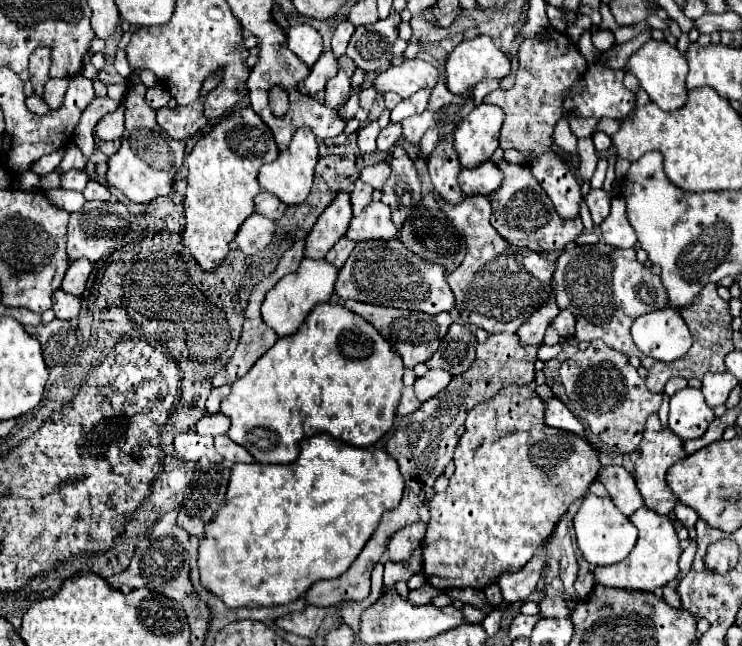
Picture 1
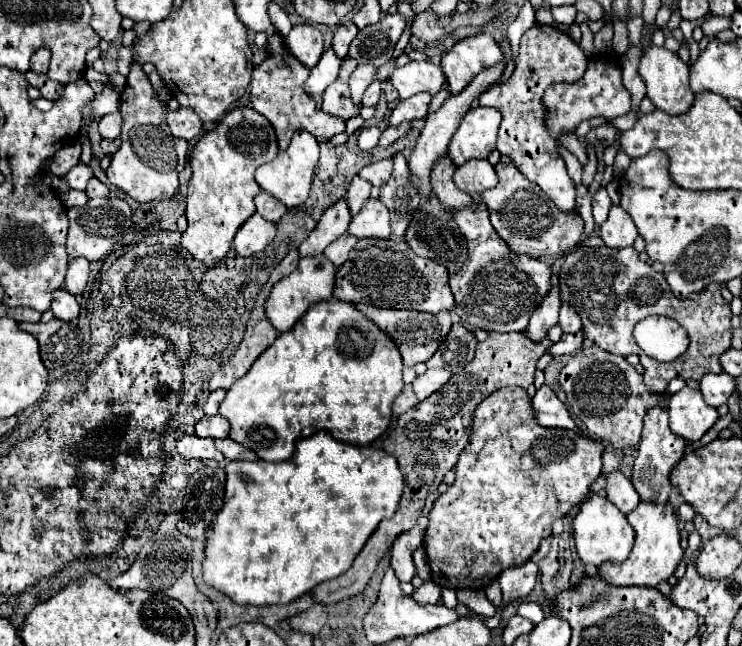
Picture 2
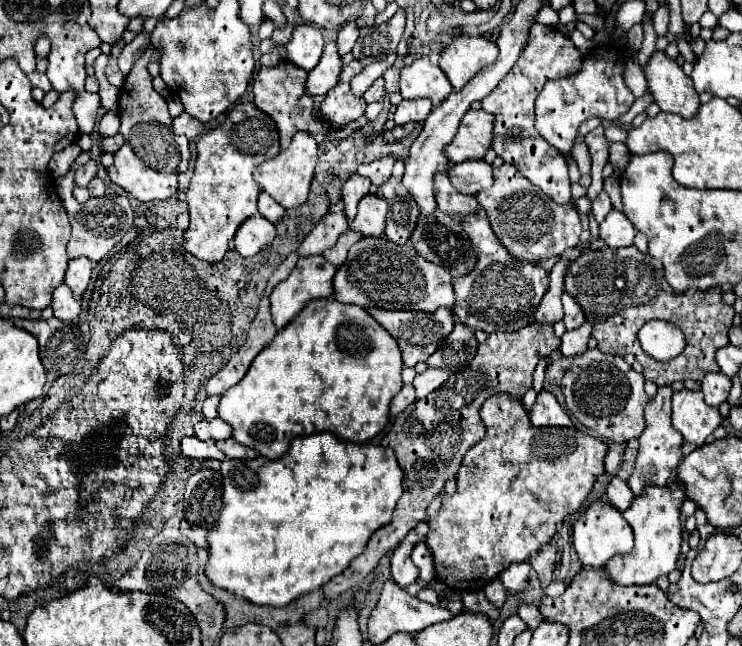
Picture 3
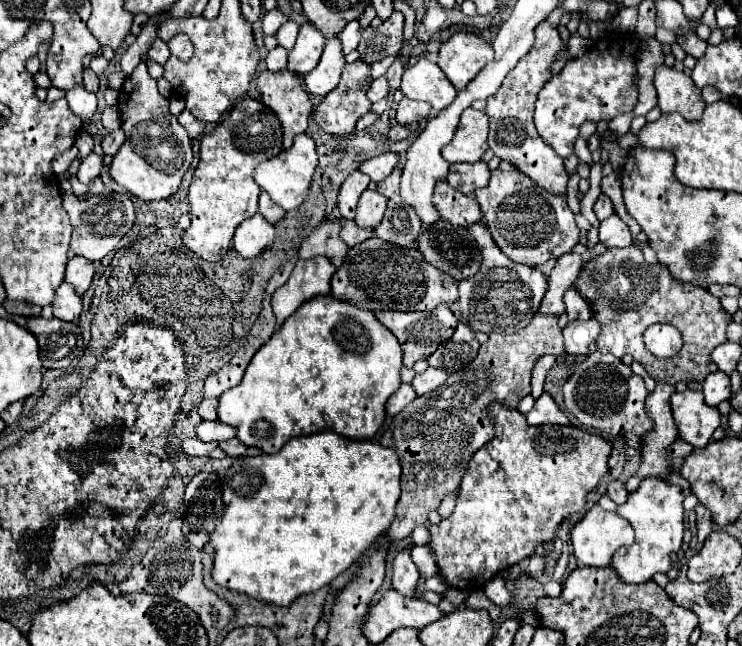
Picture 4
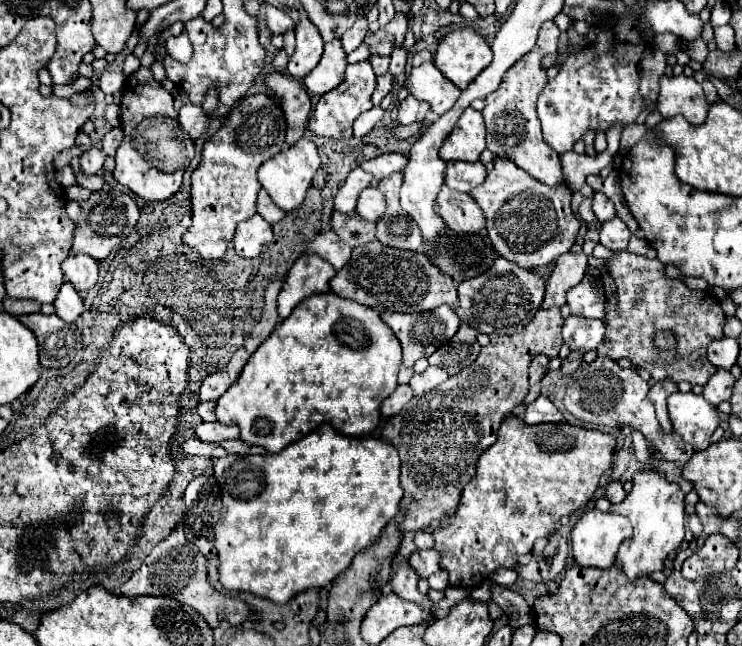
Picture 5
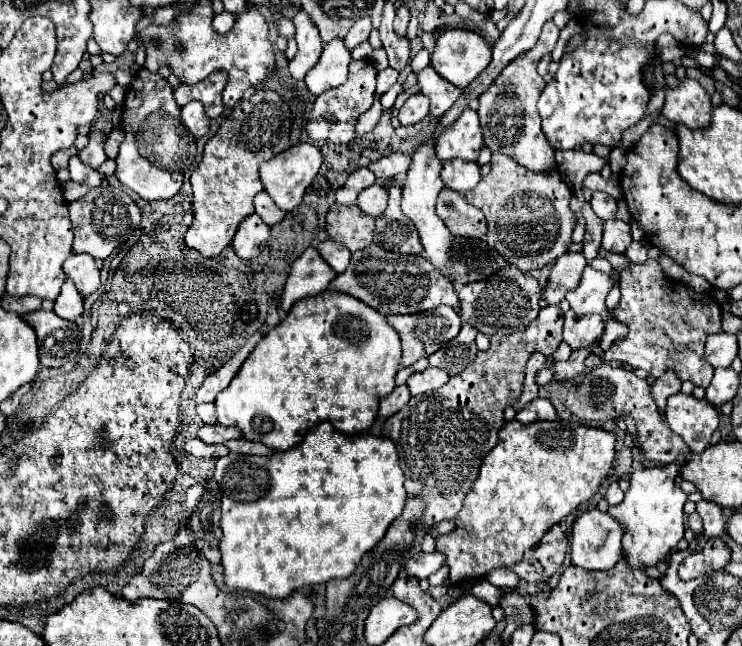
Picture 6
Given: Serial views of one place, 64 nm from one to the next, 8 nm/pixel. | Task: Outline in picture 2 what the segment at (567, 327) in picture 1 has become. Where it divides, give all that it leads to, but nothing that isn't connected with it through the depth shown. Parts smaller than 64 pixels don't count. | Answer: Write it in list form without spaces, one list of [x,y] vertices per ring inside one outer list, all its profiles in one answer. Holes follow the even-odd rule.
[[[562,304],[560,308],[560,326],[564,332],[578,332],[582,328],[580,316],[570,304]]]

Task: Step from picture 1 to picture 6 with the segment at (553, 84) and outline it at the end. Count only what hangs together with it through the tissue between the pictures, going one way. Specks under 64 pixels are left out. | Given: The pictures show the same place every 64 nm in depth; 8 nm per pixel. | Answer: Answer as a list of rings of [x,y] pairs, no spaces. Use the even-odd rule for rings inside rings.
[[[550,20],[544,24],[540,40],[534,48],[524,52],[524,56],[518,56],[500,72],[500,76],[490,84],[480,96],[478,96],[478,118],[484,132],[484,142],[492,152],[502,152],[516,160],[520,166],[534,170],[534,172],[550,172],[556,168],[554,150],[548,144],[542,128],[540,128],[540,114],[536,108],[536,102],[544,90],[544,80],[538,76],[536,66],[544,54],[550,54],[554,50],[554,44],[558,40],[560,30]]]

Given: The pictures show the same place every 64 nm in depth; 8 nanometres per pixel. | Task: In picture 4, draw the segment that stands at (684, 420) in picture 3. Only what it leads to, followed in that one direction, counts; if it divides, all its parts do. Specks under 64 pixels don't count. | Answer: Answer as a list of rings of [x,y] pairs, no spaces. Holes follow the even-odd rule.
[[[690,388],[684,392],[674,392],[670,398],[670,408],[680,438],[694,448],[704,448],[710,442],[712,432],[720,426],[718,408],[708,406],[702,392],[694,392]]]

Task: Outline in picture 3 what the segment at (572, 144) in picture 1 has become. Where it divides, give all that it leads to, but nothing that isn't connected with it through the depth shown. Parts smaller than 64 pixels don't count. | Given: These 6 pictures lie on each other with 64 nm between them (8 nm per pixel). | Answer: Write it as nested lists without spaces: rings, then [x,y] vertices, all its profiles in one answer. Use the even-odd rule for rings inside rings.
[[[576,144],[570,154],[572,154],[572,158],[576,160],[580,174],[582,174],[582,176],[590,174],[590,152],[588,152],[586,144]]]

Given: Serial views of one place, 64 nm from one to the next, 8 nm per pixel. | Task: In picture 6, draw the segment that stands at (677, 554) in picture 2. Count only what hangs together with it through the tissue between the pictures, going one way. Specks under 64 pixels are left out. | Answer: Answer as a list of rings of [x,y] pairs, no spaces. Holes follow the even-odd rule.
[[[680,456],[680,460],[666,466],[636,470],[630,476],[630,488],[624,500],[608,508],[608,514],[616,518],[624,528],[624,538],[622,538],[624,558],[632,568],[644,570],[648,566],[656,566],[684,538],[686,526],[684,526],[682,508],[688,500],[688,494],[684,494],[682,488],[676,484],[676,476],[682,464],[684,464],[684,456]]]

